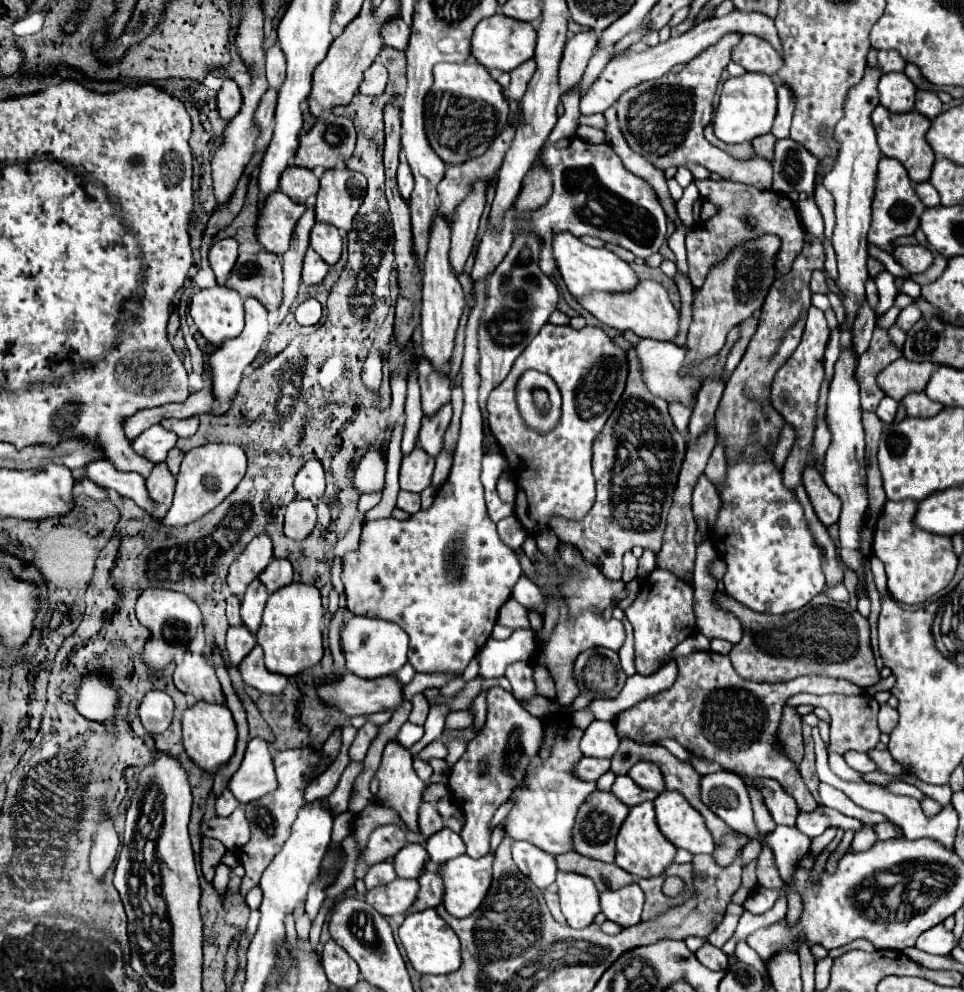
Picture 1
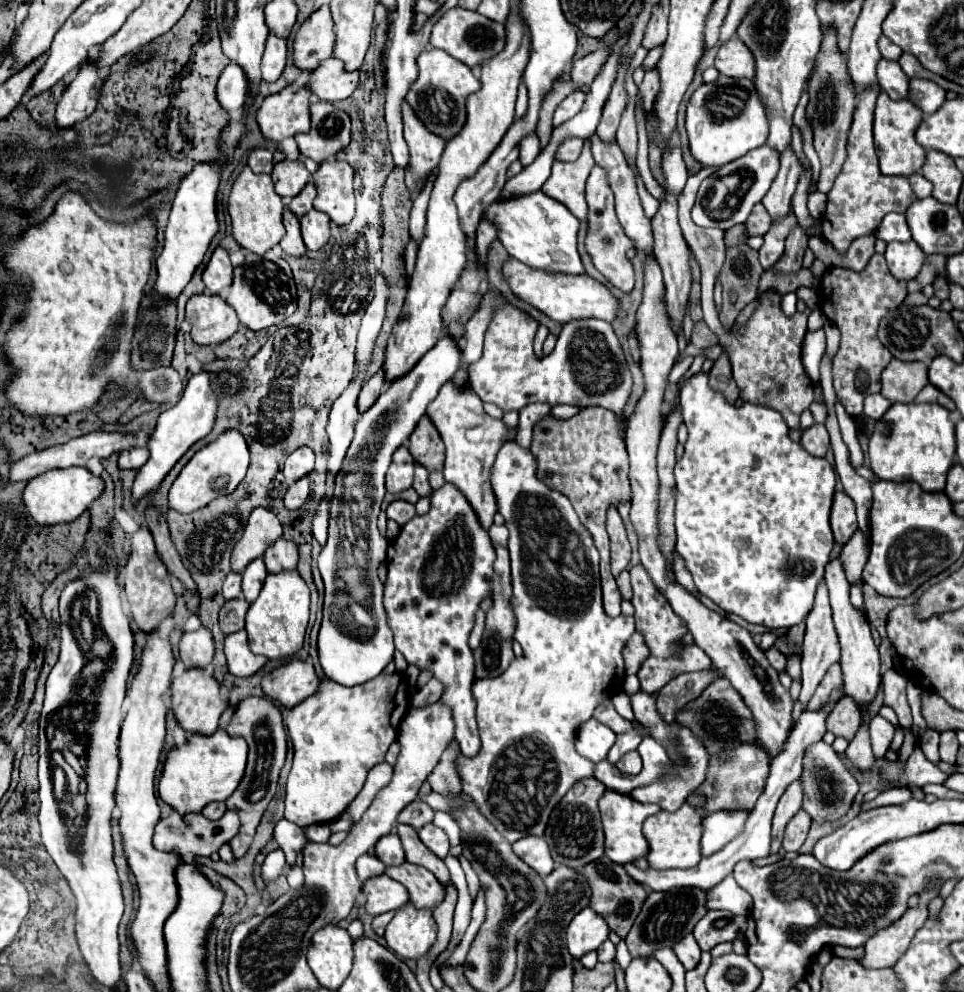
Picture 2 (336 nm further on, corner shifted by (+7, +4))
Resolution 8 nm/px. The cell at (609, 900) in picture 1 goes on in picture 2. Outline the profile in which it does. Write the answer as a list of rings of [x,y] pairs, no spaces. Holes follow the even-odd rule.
[[[606,941],[606,943],[598,949],[598,961],[600,961],[600,963],[612,961],[614,955],[616,955],[616,947],[612,945],[612,941]]]

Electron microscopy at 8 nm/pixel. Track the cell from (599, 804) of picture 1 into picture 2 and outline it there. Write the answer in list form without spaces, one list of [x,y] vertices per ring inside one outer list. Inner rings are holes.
[[[588,777],[578,781],[570,789],[570,793],[566,793],[566,797],[562,797],[562,801],[554,807],[544,833],[554,863],[570,865],[572,869],[578,869],[604,855],[604,833],[602,833],[600,811],[598,811],[598,799],[602,797],[604,791],[606,787],[598,779]]]

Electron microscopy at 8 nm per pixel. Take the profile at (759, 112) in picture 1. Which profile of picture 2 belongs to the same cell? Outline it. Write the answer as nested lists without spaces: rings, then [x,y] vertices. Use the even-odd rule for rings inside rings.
[[[720,75],[714,83],[700,85],[686,105],[686,133],[690,153],[702,167],[722,167],[744,157],[744,153],[762,147],[766,143],[766,109],[762,109],[762,101],[758,101],[758,93],[754,93],[754,83],[750,79],[732,79]]]

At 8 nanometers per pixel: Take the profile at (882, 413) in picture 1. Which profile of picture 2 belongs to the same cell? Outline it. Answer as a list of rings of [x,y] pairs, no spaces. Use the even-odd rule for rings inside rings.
[[[876,393],[876,395],[868,395],[866,399],[864,399],[864,413],[868,415],[868,417],[872,417],[872,419],[880,419],[888,409],[890,409],[890,401],[886,399],[886,397],[882,397],[880,393]]]

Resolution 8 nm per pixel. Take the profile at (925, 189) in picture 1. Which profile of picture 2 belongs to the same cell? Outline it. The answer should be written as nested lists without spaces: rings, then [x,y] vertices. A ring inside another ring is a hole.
[[[920,173],[910,175],[908,181],[910,181],[912,191],[914,191],[914,195],[916,195],[918,199],[924,199],[924,197],[930,197],[930,195],[932,195],[932,183],[930,183],[926,177],[922,177]]]

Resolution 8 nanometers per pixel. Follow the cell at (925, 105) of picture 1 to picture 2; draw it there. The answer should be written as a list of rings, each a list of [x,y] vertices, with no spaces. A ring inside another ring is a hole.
[[[910,79],[910,101],[924,113],[934,113],[946,99],[946,91],[928,79]]]

